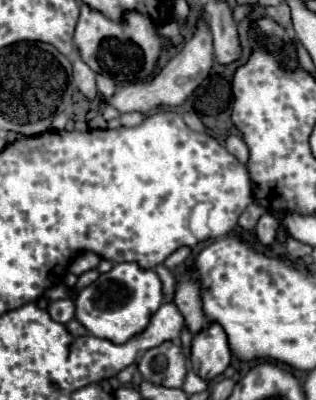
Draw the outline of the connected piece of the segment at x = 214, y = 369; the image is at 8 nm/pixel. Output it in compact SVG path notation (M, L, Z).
M209 323L193 337L191 361L195 373L209 381L223 373L231 363L231 349L227 343L227 335L219 323Z

